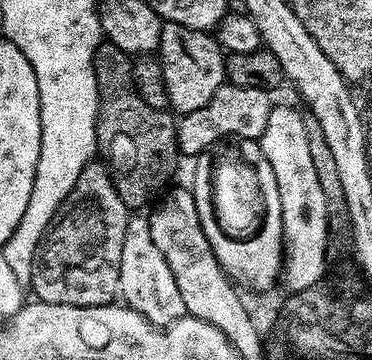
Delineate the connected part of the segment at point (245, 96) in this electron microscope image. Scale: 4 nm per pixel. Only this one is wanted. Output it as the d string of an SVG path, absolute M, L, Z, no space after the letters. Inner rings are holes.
M225 82L224 86L218 89L218 93L214 93L214 97L210 97L210 101L206 101L206 105L202 105L202 109L186 111L179 116L176 124L176 143L185 156L196 157L200 152L207 151L209 147L215 147L217 143L232 137L228 135L241 135L242 138L248 139L244 141L259 141L266 129L266 121L270 121L270 113L274 106L272 97L269 92L262 89L246 89Z

